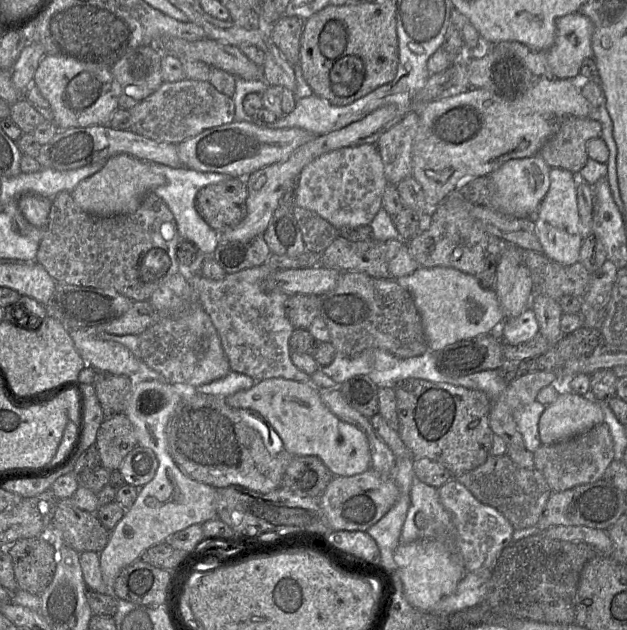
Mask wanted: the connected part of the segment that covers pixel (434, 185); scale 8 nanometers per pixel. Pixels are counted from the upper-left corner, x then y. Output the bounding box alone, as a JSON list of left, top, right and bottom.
[412,77,596,211]

